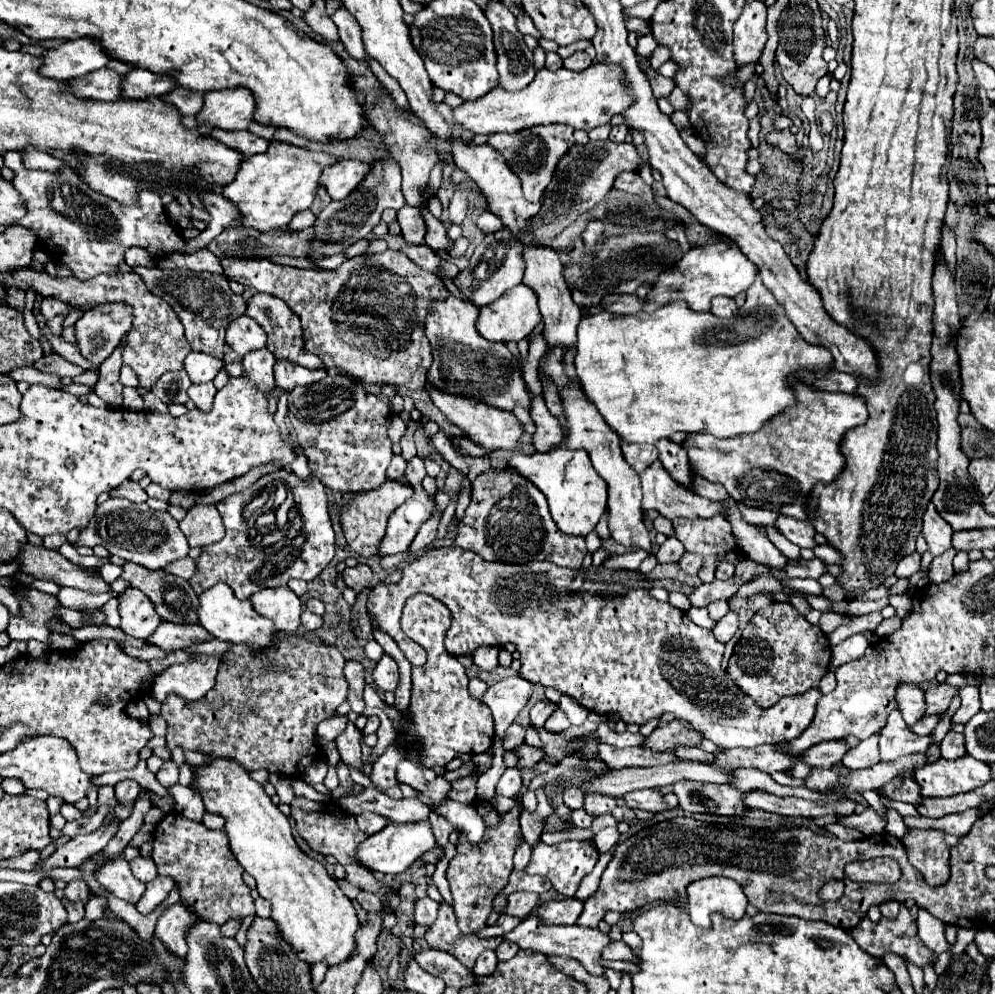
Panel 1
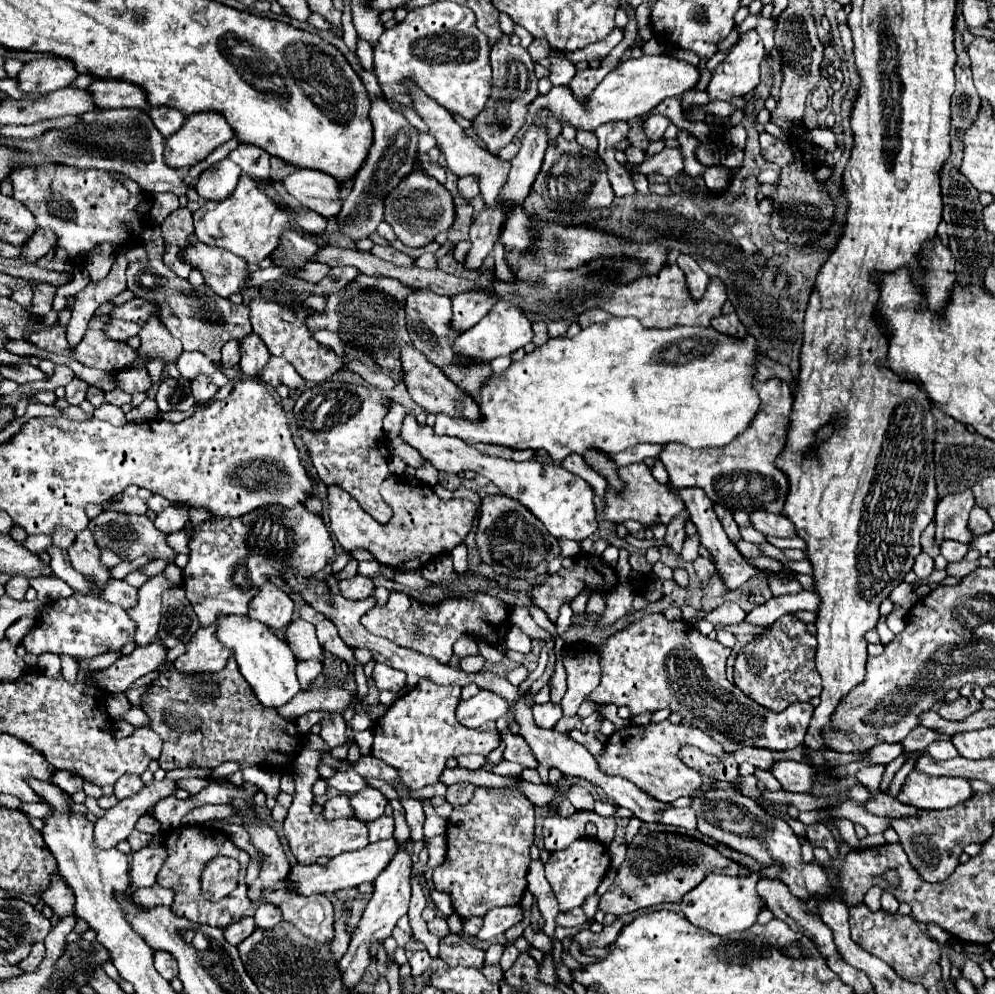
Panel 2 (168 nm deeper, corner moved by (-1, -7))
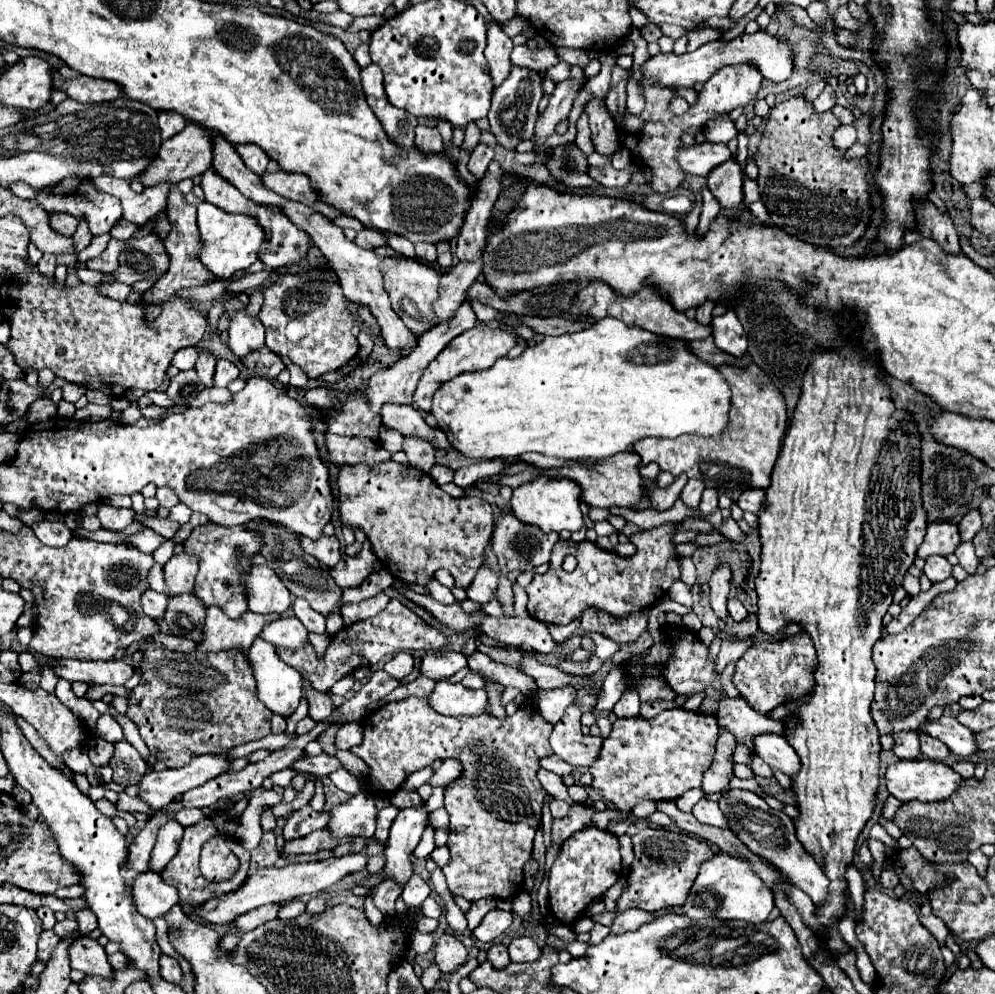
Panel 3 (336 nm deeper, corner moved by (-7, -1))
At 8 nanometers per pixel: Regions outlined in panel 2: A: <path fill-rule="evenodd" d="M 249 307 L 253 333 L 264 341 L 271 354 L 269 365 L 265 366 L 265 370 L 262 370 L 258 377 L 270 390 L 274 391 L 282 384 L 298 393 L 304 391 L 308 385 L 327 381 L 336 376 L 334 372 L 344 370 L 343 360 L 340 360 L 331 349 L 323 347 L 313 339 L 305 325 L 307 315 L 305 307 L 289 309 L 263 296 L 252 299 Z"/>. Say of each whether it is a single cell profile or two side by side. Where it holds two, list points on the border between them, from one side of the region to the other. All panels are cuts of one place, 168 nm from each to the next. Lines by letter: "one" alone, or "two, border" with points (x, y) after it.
A: two, border (271, 356), (283, 357), (309, 384)

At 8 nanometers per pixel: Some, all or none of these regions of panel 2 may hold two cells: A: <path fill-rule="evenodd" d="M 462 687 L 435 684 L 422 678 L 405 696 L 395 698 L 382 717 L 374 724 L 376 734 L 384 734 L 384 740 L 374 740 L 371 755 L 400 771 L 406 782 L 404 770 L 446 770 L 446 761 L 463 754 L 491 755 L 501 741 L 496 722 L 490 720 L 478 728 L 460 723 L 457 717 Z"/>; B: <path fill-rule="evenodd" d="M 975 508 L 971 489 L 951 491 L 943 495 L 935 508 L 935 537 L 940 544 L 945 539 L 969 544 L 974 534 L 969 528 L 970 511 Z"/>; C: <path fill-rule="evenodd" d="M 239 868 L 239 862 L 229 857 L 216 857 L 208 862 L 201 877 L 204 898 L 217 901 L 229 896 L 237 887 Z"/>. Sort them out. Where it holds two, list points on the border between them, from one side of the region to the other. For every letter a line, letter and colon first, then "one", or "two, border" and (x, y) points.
A: one
B: one
C: one

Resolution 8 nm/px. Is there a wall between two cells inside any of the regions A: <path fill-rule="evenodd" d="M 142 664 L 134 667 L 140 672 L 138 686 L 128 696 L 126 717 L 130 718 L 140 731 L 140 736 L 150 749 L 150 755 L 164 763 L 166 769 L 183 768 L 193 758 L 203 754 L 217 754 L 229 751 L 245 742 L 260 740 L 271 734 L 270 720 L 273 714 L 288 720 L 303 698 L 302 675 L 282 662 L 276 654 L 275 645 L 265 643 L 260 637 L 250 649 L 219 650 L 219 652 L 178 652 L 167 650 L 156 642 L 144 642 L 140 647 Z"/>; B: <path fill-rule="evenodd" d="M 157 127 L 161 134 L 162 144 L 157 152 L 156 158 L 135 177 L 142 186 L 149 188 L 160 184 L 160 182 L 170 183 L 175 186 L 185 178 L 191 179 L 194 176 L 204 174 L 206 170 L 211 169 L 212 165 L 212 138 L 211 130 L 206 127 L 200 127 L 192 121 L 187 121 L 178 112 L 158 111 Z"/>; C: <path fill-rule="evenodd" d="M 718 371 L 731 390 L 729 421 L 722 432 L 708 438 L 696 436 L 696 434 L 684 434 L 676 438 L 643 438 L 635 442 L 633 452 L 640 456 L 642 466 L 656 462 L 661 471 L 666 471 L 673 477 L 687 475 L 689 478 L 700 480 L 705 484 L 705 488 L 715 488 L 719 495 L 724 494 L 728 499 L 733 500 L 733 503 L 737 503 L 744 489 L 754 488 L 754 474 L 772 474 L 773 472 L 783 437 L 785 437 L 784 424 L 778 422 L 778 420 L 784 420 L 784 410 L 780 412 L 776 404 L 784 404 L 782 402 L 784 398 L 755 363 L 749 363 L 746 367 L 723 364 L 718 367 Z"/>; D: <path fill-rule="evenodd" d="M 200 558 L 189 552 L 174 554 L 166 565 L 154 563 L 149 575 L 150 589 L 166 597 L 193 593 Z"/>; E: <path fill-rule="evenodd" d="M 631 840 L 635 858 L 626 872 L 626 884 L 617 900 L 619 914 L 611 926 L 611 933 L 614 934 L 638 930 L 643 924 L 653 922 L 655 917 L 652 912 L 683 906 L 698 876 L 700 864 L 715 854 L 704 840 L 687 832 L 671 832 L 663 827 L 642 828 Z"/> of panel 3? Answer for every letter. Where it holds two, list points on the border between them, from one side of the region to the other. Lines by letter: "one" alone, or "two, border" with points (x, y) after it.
A: two, border (247, 651), (247, 660), (251, 665), (253, 678), (256, 683), (257, 698), (273, 713)
B: two, border (188, 122), (178, 133), (163, 141)
C: one
D: two, border (163, 565), (164, 582), (170, 595)
E: two, border (619, 912), (628, 908), (638, 908), (650, 913)

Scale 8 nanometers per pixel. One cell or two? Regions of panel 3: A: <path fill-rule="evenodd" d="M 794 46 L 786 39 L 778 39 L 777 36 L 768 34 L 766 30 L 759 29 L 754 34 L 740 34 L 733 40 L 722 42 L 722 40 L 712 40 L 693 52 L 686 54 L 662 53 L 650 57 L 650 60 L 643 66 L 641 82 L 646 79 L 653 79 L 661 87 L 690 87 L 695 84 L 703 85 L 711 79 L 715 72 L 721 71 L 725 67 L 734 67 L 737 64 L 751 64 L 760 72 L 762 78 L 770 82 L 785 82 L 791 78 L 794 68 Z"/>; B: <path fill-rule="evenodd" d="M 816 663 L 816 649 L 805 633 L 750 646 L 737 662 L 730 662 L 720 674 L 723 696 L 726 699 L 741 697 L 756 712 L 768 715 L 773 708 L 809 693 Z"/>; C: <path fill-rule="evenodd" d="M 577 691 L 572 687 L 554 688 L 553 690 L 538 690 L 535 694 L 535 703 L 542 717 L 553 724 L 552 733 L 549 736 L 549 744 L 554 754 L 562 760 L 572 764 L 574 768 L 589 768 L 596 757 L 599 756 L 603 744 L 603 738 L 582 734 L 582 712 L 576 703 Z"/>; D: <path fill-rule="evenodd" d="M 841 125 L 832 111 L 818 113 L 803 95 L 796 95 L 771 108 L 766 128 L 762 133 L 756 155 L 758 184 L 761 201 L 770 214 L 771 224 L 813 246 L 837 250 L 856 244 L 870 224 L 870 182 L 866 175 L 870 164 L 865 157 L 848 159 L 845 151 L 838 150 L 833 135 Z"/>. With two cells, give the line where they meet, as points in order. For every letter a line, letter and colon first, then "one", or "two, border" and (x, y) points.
A: one
B: two, border (736, 662), (731, 681), (740, 696)
C: two, border (575, 702), (564, 713), (553, 724)
D: one

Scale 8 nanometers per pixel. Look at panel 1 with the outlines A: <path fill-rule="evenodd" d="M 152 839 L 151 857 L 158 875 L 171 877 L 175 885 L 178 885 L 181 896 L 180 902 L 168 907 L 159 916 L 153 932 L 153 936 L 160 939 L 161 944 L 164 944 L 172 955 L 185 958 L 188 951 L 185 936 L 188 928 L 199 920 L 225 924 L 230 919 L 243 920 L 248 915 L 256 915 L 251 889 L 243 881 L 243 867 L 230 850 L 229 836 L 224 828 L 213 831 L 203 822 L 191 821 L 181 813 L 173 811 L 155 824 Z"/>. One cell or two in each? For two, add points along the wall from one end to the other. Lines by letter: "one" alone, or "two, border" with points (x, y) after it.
A: two, border (179, 902), (182, 902), (199, 919)

